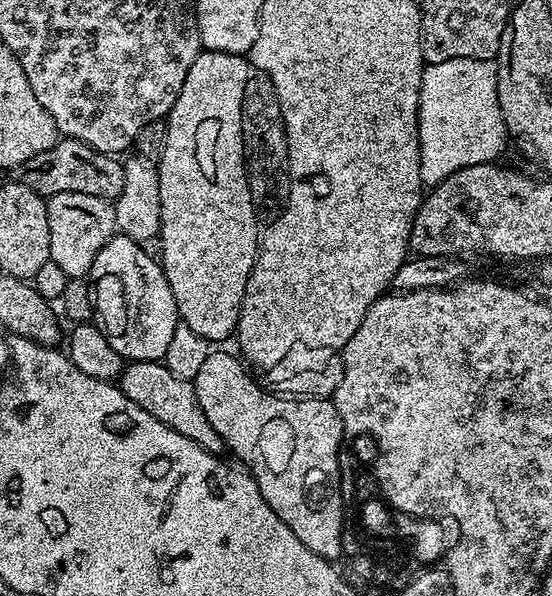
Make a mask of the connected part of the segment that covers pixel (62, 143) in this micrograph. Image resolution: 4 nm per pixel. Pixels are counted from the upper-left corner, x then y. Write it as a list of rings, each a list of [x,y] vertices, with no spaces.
[[[67,138],[57,139],[50,150],[34,154],[34,158],[27,160],[18,169],[20,183],[30,186],[30,190],[45,198],[54,194],[94,194],[94,198],[115,202],[118,194],[122,194],[123,177],[123,163],[115,155],[96,152],[82,142]]]

